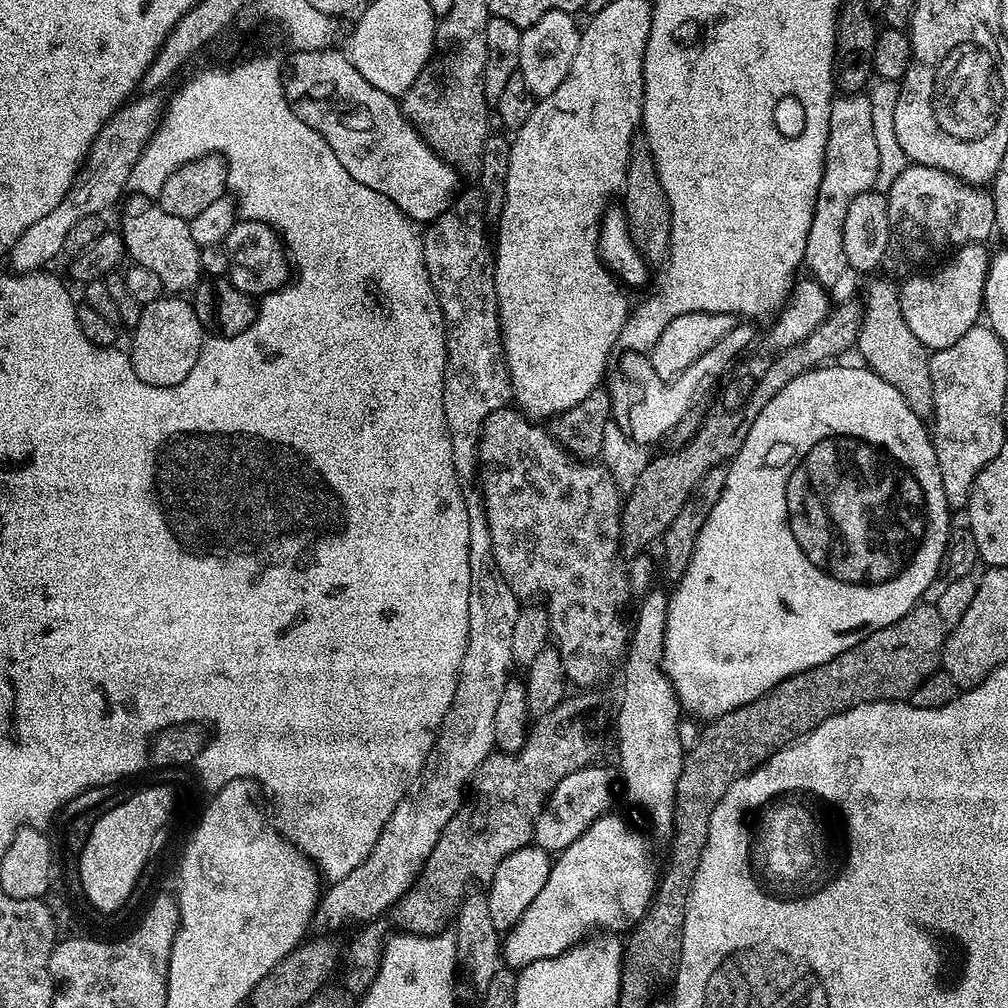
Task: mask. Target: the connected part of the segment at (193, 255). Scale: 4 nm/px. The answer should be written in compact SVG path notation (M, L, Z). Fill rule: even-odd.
M152 206L130 213L125 218L124 225L118 228L118 232L124 241L124 251L132 264L141 264L146 266L146 270L158 274L158 278L162 278L162 286L169 293L184 294L184 291L187 293L195 289L202 279L200 273L202 252L194 242L188 226L189 221L174 218L174 214L166 214L166 210Z

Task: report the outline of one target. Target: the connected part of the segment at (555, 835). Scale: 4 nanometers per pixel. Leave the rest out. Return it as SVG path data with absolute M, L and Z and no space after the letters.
M589 766L574 770L574 774L566 774L558 786L548 796L544 809L536 820L536 828L532 832L532 844L549 854L565 852L590 826L609 811L612 804L612 776L604 768Z

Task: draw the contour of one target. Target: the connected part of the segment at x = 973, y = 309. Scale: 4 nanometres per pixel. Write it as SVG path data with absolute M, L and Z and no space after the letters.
M983 243L964 244L947 257L949 260L933 276L913 274L899 285L902 318L906 318L906 326L914 330L914 338L918 338L925 348L935 350L954 346L954 342L981 319L990 259L990 252L984 247Z

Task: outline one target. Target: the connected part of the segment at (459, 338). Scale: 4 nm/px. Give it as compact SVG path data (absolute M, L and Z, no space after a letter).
M473 190L463 196L457 195L452 203L448 205L448 209L443 212L438 219L431 221L423 229L424 238L424 261L426 262L426 274L430 278L430 282L434 286L434 294L440 303L440 309L444 315L444 341L448 347L448 361L446 362L446 370L444 371L444 393L442 394L442 406L446 414L446 426L450 434L450 446L452 447L452 465L456 471L456 478L461 482L467 482L468 479L475 477L478 472L478 461L476 455L480 449L480 435L484 429L486 418L496 415L499 408L509 407L512 400L512 383L508 377L508 363L504 357L504 332L500 328L500 307L498 306L498 298L496 297L496 274L494 271L494 248L490 243L490 232L484 229L484 220L486 221L486 205L484 197L479 191Z

